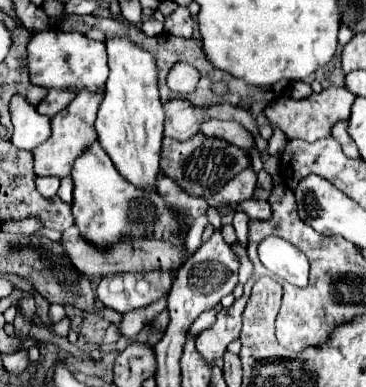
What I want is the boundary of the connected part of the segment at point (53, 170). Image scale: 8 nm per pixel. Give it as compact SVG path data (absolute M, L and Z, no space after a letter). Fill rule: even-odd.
M83 90L81 94L77 94L73 98L73 102L61 110L55 118L51 118L51 138L47 138L47 142L39 144L31 154L33 154L33 168L37 176L69 176L71 166L75 162L75 158L97 140L95 134L95 114L97 108L101 104L103 94L91 94L87 90Z

